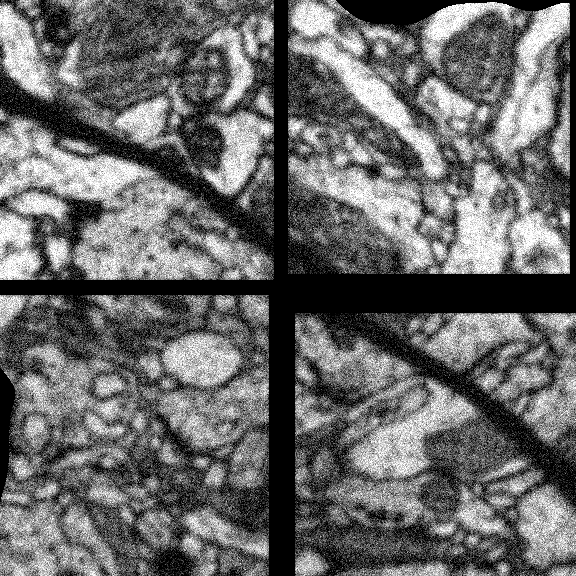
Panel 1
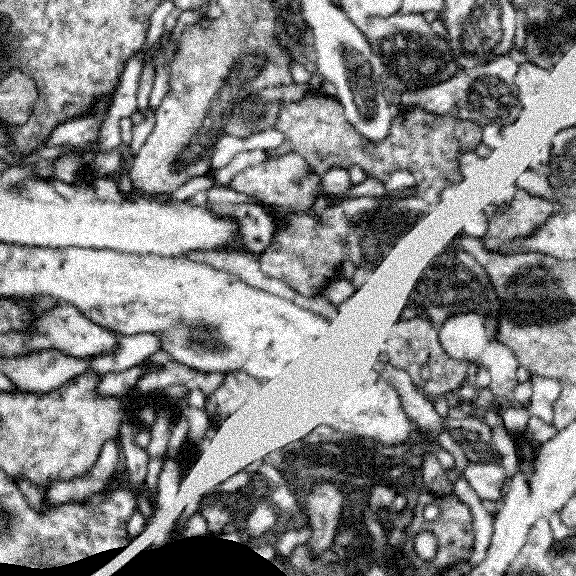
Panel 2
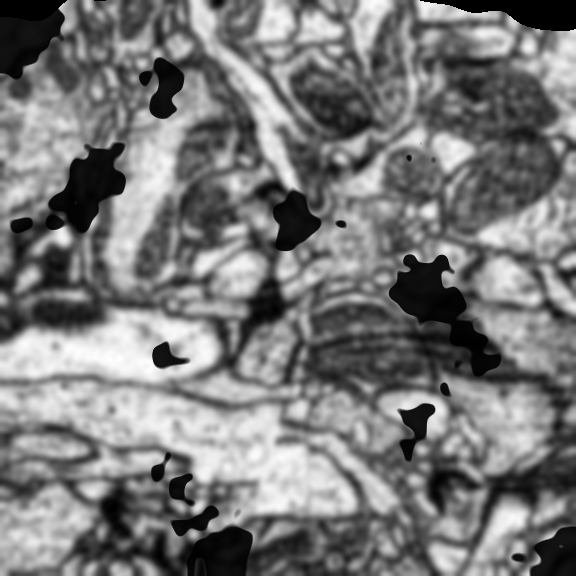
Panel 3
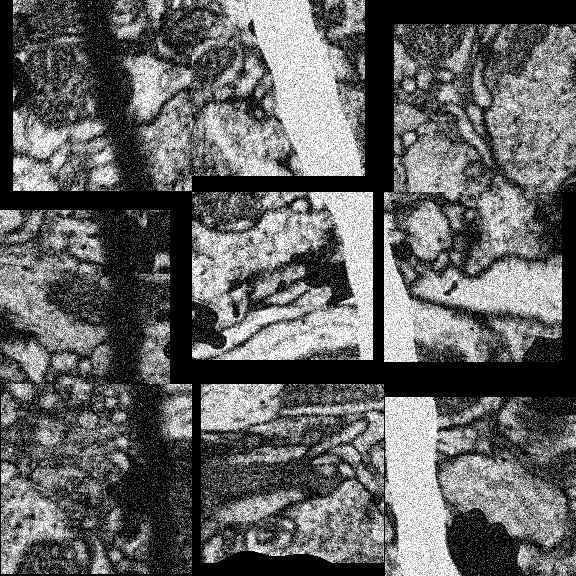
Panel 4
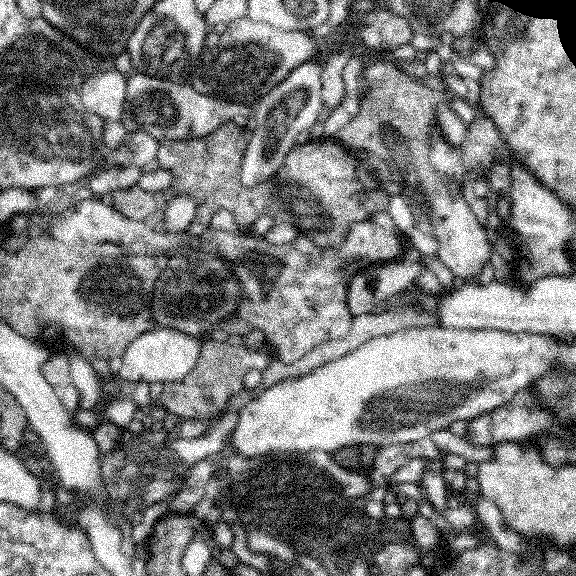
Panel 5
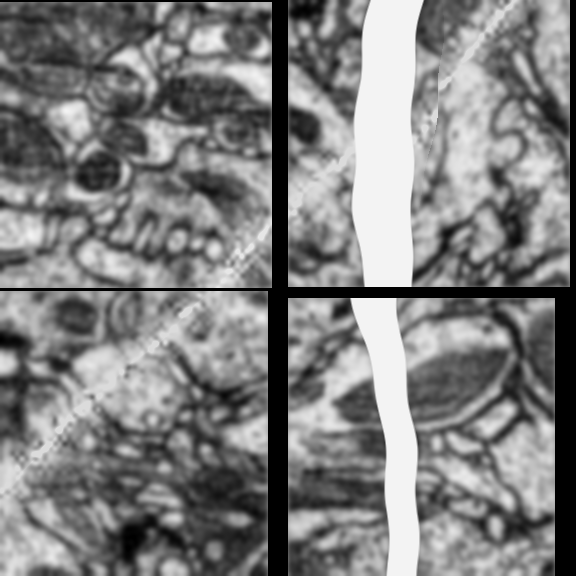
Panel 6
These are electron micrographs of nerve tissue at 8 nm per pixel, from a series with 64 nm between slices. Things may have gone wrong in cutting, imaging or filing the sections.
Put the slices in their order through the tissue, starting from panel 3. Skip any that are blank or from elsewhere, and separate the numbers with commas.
3, 2, 5, 4, 6, 1

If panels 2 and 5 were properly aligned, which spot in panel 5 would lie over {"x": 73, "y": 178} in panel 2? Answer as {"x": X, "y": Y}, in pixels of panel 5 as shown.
{"x": 536, "y": 262}

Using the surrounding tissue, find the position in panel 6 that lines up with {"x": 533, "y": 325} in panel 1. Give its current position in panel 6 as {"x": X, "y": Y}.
{"x": 494, "y": 194}

